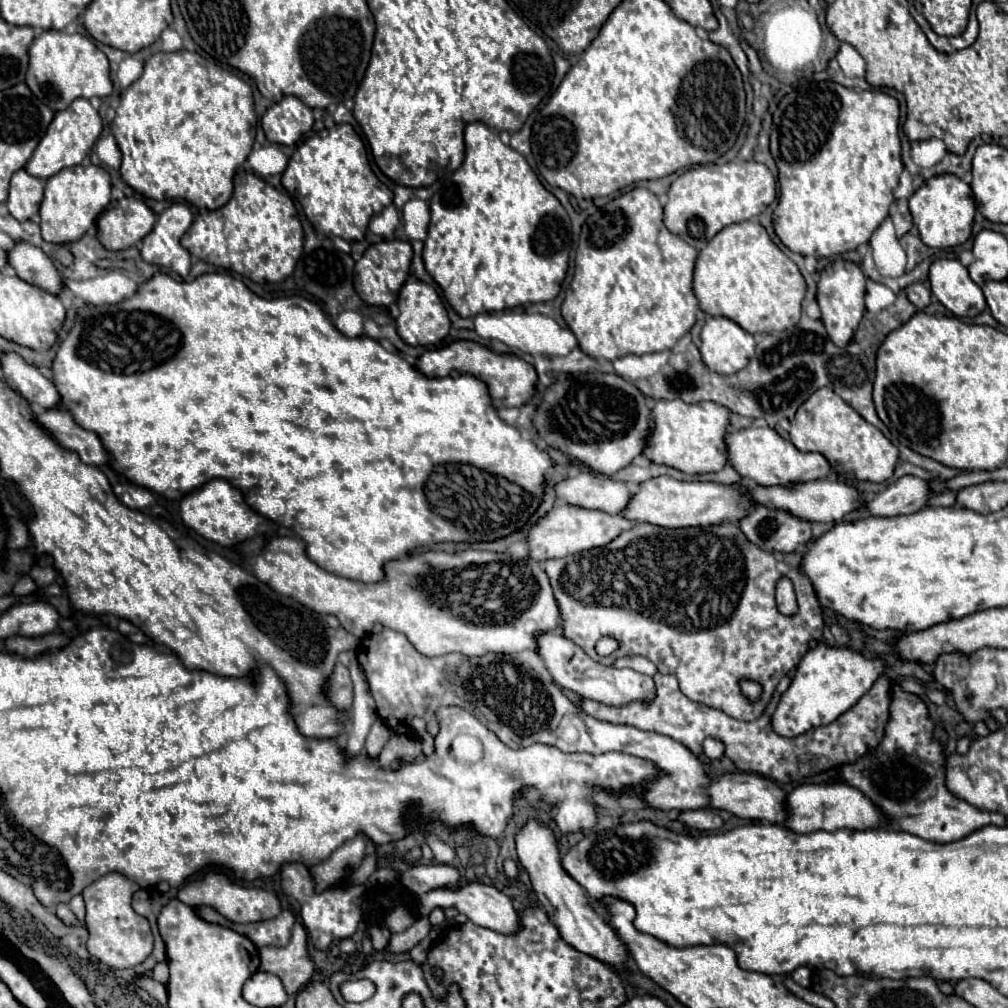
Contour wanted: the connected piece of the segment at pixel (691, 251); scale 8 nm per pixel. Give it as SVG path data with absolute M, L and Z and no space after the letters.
M636 187L634 191L616 197L596 215L588 217L576 249L576 273L562 303L562 317L576 335L580 349L594 359L608 361L628 353L683 353L674 351L672 345L696 323L698 301L692 291L696 255L694 247L664 227L662 205L658 197L644 187Z

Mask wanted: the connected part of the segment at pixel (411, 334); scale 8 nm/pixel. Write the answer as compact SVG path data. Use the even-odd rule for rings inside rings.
M408 279L400 293L398 293L398 307L400 307L400 317L396 319L398 335L408 343L408 345L436 345L440 343L448 331L450 331L450 319L444 309L444 303L436 289L432 285L426 285L416 279Z

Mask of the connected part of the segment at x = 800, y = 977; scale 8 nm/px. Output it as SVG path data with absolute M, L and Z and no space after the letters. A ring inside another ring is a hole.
M798 967L798 969L794 969L790 977L792 977L798 985L802 985L802 987L810 987L810 969L808 969L808 967Z

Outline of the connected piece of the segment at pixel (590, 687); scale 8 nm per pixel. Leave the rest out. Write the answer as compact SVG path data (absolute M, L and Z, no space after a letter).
M554 631L538 633L536 635L536 655L544 661L544 667L556 685L560 685L560 687L584 697L584 699L592 699L592 701L612 705L612 707L622 707L632 701L640 701L640 703L650 705L656 697L656 687L654 687L652 677L636 673L628 667L616 669L616 667L600 665L594 659L590 659L582 651L582 647L578 647L574 641L566 639L560 633L554 633Z

